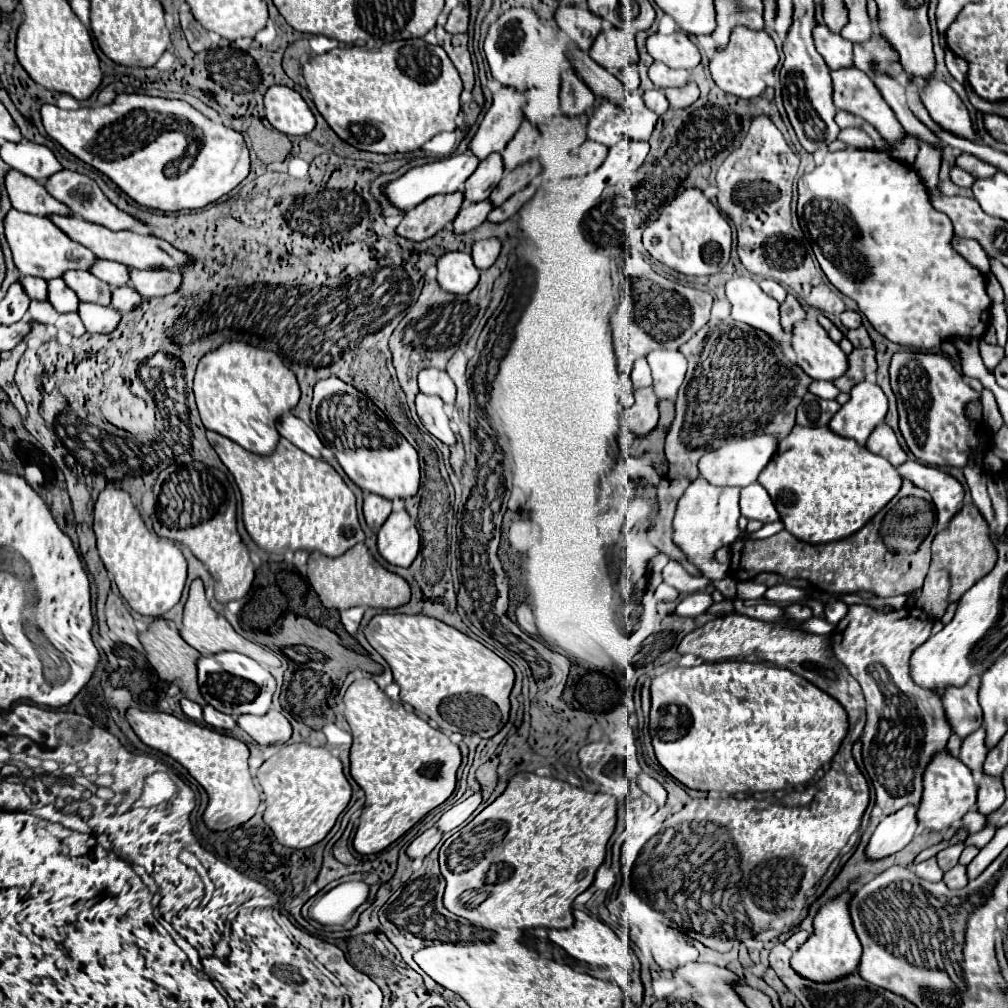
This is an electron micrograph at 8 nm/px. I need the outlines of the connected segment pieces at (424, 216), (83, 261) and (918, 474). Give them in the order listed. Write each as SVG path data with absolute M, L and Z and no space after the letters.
M461 191L429 197L427 201L419 203L403 215L399 223L399 235L411 241L423 241L427 237L433 237L437 231L441 231L447 223L451 223L457 217L461 203Z
M11 209L5 215L3 225L5 225L5 239L13 255L13 263L21 275L53 279L53 277L61 277L69 269L87 269L95 261L95 255L89 249L71 241L59 227L55 227L45 217Z
M907 461L899 465L897 471L901 477L913 481L917 487L923 487L931 493L933 505L937 509L937 523L939 527L945 527L963 501L963 485L949 473L937 467L923 465L919 461Z

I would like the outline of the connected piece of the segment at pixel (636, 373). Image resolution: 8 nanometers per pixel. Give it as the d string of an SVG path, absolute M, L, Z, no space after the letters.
M637 359L635 361L635 369L633 369L633 387L639 389L639 387L649 387L651 385L651 369L647 365L645 359Z

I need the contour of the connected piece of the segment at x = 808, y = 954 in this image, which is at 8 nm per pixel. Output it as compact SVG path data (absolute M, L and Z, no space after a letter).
M843 893L839 899L819 909L813 921L813 935L791 957L791 967L795 969L795 973L801 973L801 977L807 977L811 981L837 981L839 977L845 977L859 967L861 943L855 937L855 929L851 925L849 899L851 893Z

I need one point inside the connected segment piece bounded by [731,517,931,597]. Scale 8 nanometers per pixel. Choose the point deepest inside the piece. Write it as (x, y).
(860, 563)

